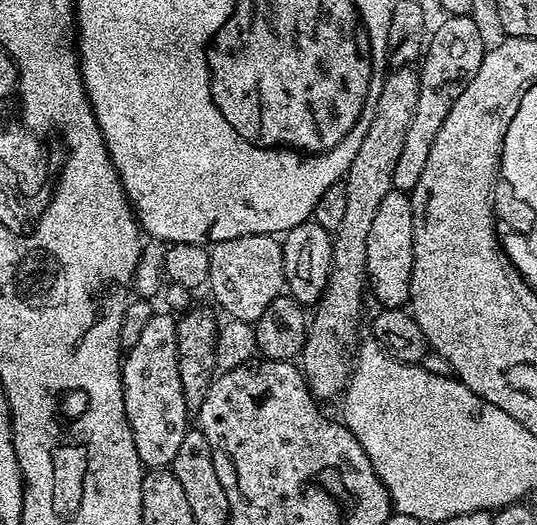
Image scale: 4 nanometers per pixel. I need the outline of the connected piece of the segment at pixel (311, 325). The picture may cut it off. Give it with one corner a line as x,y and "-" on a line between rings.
402,66
393,69
391,73
385,77
382,84
382,96
378,96
378,108
374,108
374,120
370,120
370,132
366,132
366,136
362,140
362,145
358,147
358,152
354,156
354,160
350,164
346,177
343,179
342,185
346,188
346,213
342,220
342,224
338,224
338,228
332,234
332,271
328,277
328,283
323,293
320,294
320,301
315,303
316,319
314,317
307,323
307,334
305,336
304,349
298,357
299,365
302,367
304,378
308,381
308,389
312,391
312,397
317,400
323,398
339,399
341,395
348,389
348,380
354,369
354,355
357,353
358,347
361,345
360,339
360,309
364,306
364,294
366,298
366,287
368,285
368,269
366,268
366,239
370,237
370,228
374,224
374,216
378,213
378,204
382,204
382,199
393,190
394,184
394,168
398,165
398,155
402,153
402,144
406,144
406,132
410,132
410,120
414,120
414,108
418,108
418,90
420,88
420,75
412,66

